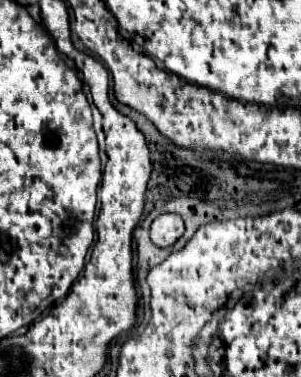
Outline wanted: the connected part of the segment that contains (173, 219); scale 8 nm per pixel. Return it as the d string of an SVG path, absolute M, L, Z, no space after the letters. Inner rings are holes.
M173 213L159 215L151 223L151 241L157 247L171 247L183 235L183 231L185 231L185 227L183 227L183 219L179 215L173 215Z

